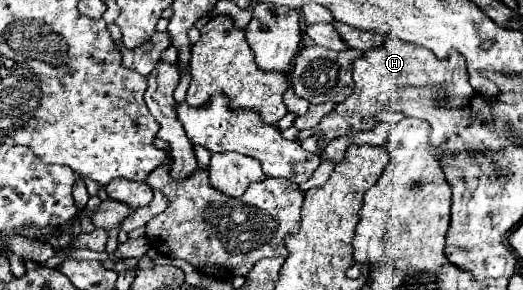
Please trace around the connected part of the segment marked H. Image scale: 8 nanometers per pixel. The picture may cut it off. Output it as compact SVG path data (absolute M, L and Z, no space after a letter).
M390 36L380 48L366 50L364 56L354 62L354 82L356 82L354 92L344 102L336 104L336 108L318 124L318 130L326 134L326 136L323 134L319 141L320 147L325 149L328 142L336 138L334 128L338 126L338 120L340 120L340 134L338 136L374 128L374 124L376 124L374 114L382 112L384 104L388 104L388 87L392 87L392 84L397 87L402 87L402 85L412 87L412 81L417 87L426 85L438 87L438 84L442 84L448 94L450 108L466 108L470 92L474 92L474 88L468 82L466 60L462 60L462 54L450 52L450 56L446 60L438 60L430 50L400 42L398 38Z

